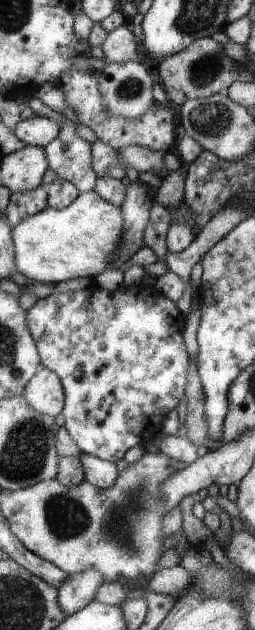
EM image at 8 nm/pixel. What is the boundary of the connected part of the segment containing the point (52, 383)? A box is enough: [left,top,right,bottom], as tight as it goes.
[23,367,65,418]

